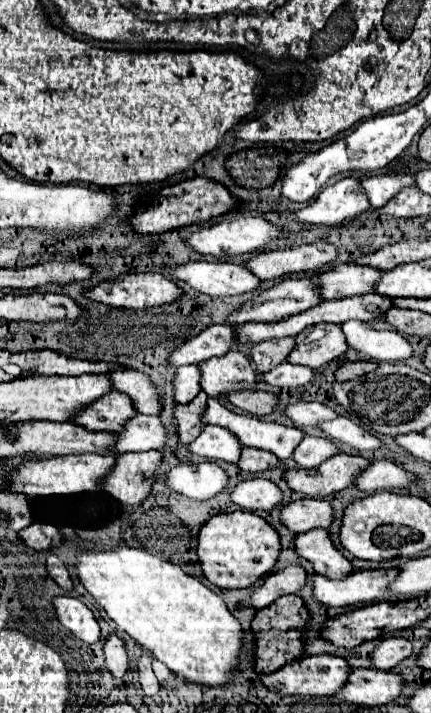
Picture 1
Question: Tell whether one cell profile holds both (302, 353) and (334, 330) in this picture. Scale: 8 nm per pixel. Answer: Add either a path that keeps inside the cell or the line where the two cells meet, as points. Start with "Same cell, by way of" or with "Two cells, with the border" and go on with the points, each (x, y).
Same cell, by way of (304, 355), (319, 351)

